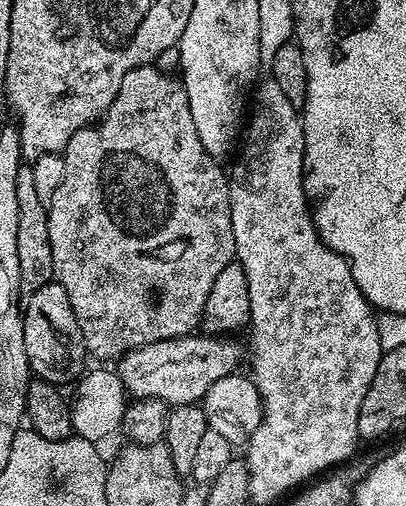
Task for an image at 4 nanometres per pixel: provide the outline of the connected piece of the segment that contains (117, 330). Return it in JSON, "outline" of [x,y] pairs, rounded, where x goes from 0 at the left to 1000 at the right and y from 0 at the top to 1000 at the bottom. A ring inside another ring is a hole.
{"outline":[[[384,128],[335,130],[313,150],[303,150],[303,166],[293,166],[293,182],[273,206],[273,213],[236,245],[207,249],[160,287],[155,310],[155,364],[145,364],[135,387],[116,403],[116,458],[126,474],[126,514],[131,545],[165,577],[165,593],[175,593],[175,617],[185,617],[185,632],[195,632],[195,656],[204,656],[209,688],[222,709],[278,708],[293,711],[318,692],[337,692],[382,674],[377,644],[456,644],[473,628],[493,630],[505,617],[510,585],[537,549],[539,538],[576,516],[579,458],[569,451],[569,403],[564,401],[564,354],[557,338],[544,338],[547,322],[525,312],[500,292],[500,277],[490,277],[490,261],[480,261],[480,237],[470,237],[470,206],[453,168],[433,152],[384,138]]]}

